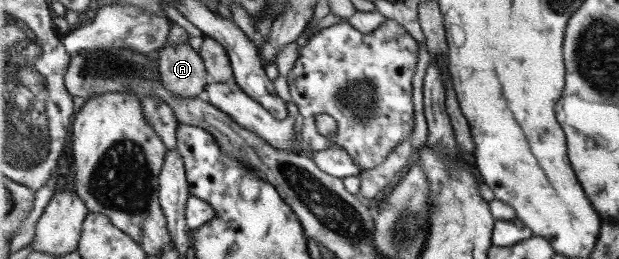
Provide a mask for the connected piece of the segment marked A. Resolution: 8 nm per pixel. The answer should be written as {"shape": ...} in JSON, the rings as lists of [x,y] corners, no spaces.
{"shape":[[[189,43],[165,45],[158,58],[162,81],[176,95],[199,96],[211,82],[202,56]]]}

